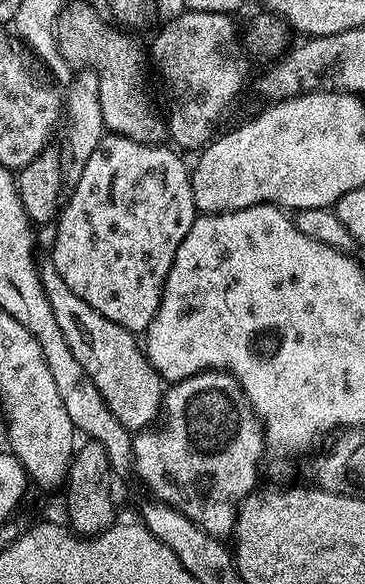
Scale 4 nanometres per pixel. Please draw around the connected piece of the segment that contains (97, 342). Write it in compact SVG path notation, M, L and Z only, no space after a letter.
M40 262L39 276L41 285L45 289L45 297L49 297L49 305L53 308L53 317L57 317L57 325L61 325L61 333L65 333L65 341L69 341L69 349L73 349L73 357L77 357L77 361L81 361L81 369L85 369L85 373L89 373L93 385L97 385L103 402L107 404L113 417L117 417L117 421L121 421L121 425L125 425L132 433L150 428L160 418L163 410L165 380L152 369L140 340L138 343L135 340L138 338L132 332L117 325L117 321L109 321L109 317L101 317L101 313L97 313L97 309L93 309L93 305L81 301L81 297L77 297L77 293L73 293L69 289L69 285L65 285L65 280L61 277L61 273L57 273L54 263Z

